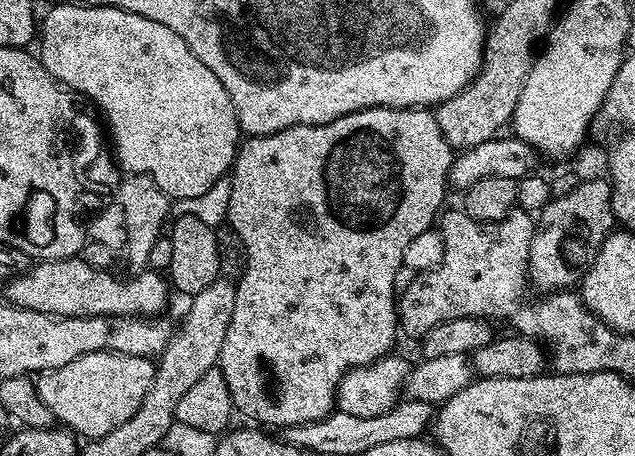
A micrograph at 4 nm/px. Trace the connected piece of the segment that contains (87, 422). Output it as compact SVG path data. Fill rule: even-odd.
M112 350L89 352L56 370L38 375L35 386L37 398L56 423L94 440L113 432L141 408L145 392L155 379L156 363L149 358L129 356Z

